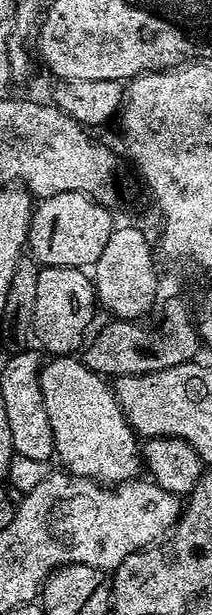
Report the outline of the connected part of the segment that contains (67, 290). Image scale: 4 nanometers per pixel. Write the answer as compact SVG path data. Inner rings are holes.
M40 267L37 278L37 306L35 307L35 331L34 339L43 343L42 351L52 357L70 356L78 353L84 347L83 335L87 327L95 320L95 308L97 312L97 301L95 299L95 286L92 277L82 268L45 268Z

